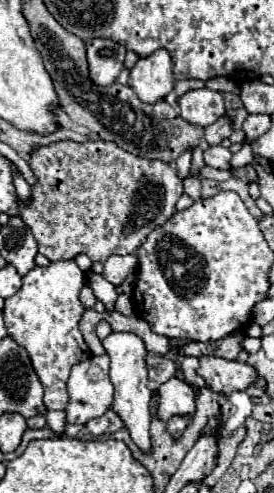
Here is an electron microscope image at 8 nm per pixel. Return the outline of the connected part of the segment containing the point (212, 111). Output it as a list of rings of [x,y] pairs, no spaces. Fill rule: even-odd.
[[[201,88],[201,90],[189,90],[179,98],[179,108],[181,108],[181,118],[199,124],[199,126],[209,126],[215,120],[219,120],[225,114],[225,104],[223,96],[215,90]]]

